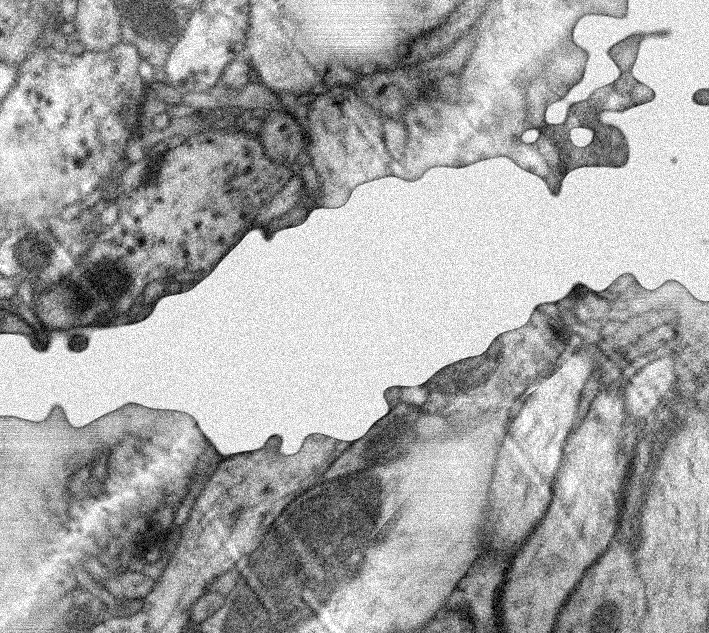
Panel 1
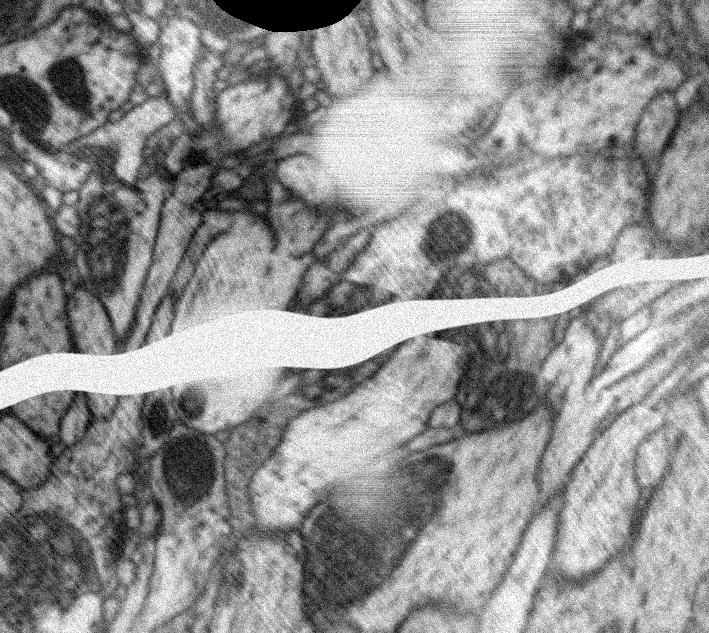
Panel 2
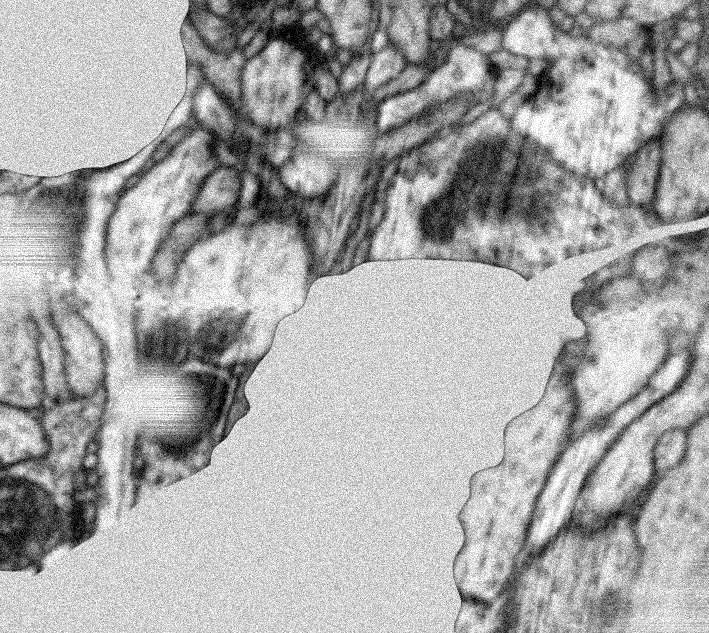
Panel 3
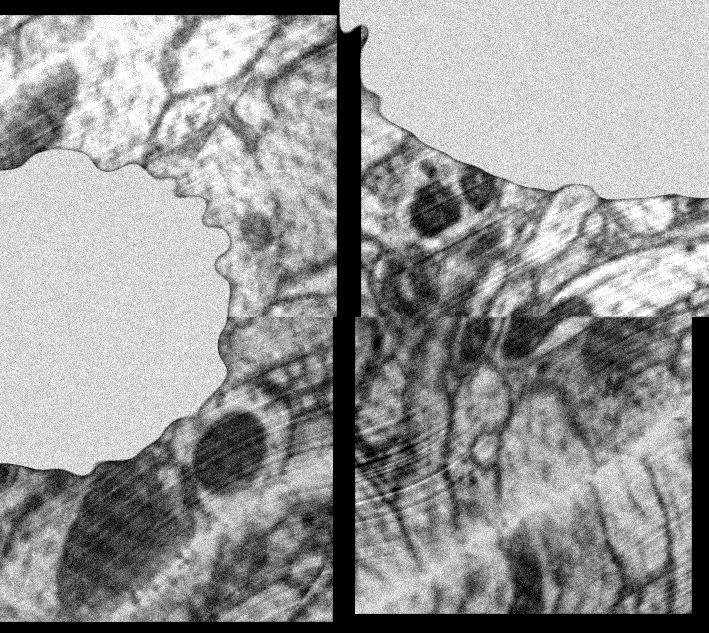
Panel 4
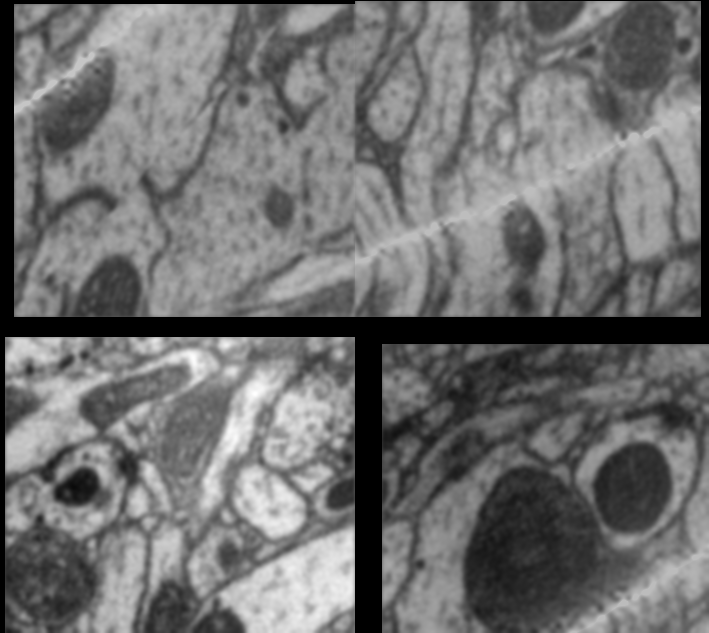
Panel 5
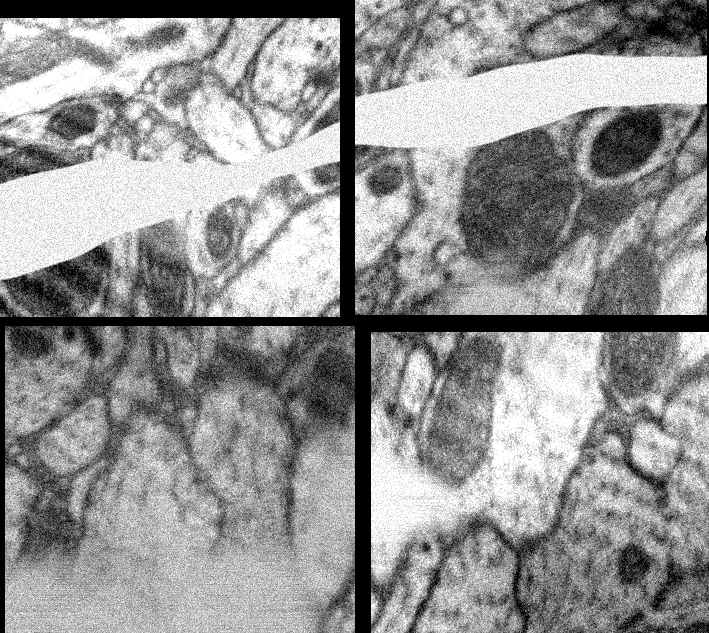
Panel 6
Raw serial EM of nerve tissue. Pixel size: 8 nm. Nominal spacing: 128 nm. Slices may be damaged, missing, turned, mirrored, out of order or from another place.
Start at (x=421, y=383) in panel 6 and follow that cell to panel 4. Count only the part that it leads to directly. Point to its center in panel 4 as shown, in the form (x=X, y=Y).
(x=1, y=60)

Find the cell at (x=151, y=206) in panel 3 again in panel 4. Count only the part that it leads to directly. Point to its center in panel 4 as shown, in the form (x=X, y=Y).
(x=560, y=225)

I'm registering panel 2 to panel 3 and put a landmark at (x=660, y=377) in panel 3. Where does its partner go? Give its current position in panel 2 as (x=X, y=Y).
(x=606, y=365)

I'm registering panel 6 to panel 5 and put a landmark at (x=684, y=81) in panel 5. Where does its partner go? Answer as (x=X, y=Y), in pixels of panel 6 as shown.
(x=389, y=434)

